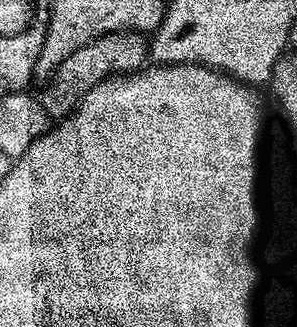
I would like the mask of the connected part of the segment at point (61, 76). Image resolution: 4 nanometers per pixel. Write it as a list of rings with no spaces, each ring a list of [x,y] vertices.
[[[121,30],[115,34],[102,34],[101,37],[89,42],[84,48],[78,48],[61,62],[50,75],[46,86],[40,93],[40,101],[44,112],[48,112],[51,120],[70,117],[75,108],[82,103],[84,96],[96,88],[96,84],[123,74],[137,74],[147,65],[150,44],[147,35],[136,30]]]

